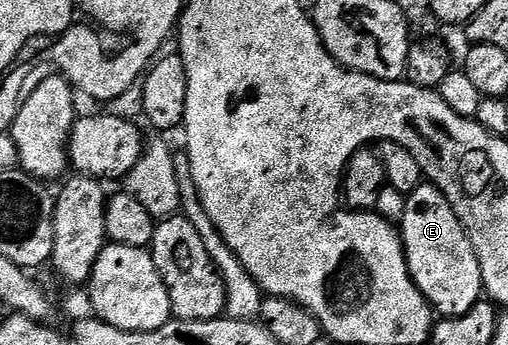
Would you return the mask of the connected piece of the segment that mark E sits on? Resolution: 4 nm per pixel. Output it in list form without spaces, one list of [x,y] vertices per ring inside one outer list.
[[[422,183],[406,198],[399,233],[413,283],[438,316],[454,319],[471,313],[474,305],[483,299],[482,267],[474,243],[455,213],[449,196],[433,184]]]

